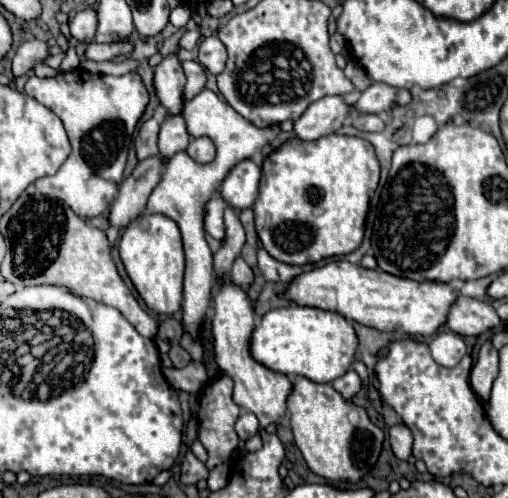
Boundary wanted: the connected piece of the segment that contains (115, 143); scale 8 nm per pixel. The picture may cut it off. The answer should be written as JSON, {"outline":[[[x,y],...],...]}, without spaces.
{"outline":[[[75,68],[71,72],[59,72],[53,78],[31,76],[25,84],[25,94],[61,118],[71,142],[71,154],[57,174],[39,178],[35,188],[49,198],[61,198],[81,218],[103,214],[117,196],[131,136],[149,104],[149,92],[141,76],[137,72],[123,76],[91,74],[83,68]]]}

